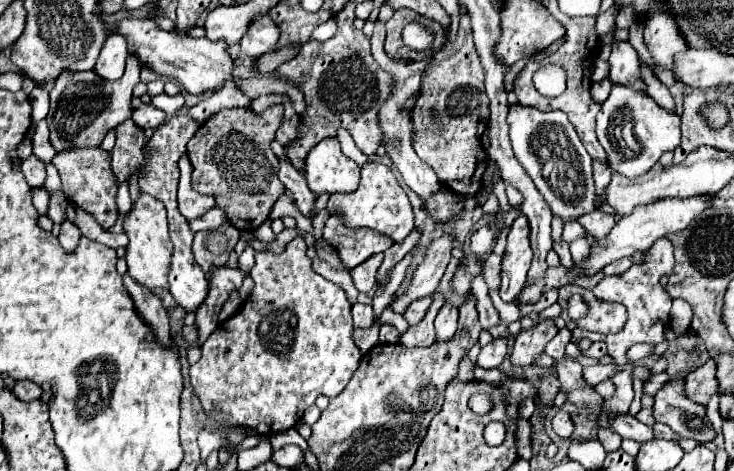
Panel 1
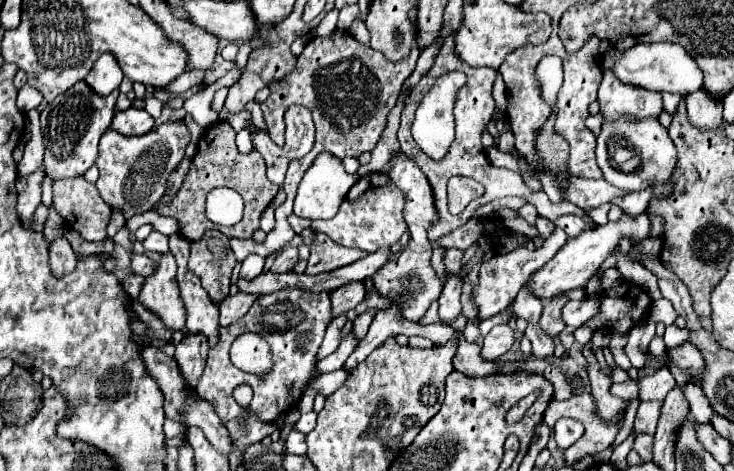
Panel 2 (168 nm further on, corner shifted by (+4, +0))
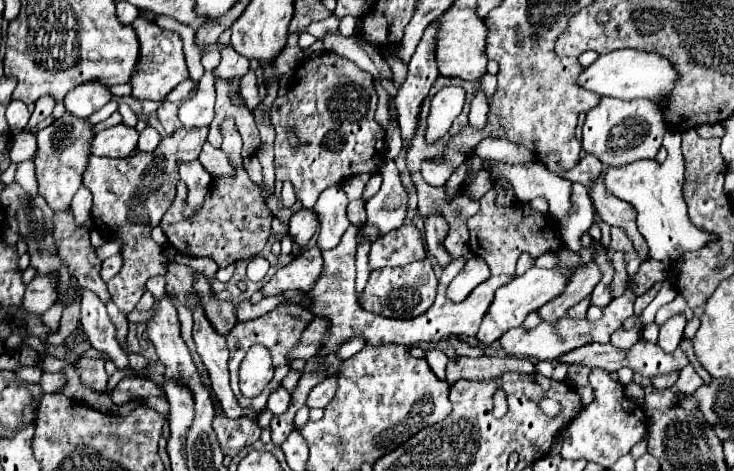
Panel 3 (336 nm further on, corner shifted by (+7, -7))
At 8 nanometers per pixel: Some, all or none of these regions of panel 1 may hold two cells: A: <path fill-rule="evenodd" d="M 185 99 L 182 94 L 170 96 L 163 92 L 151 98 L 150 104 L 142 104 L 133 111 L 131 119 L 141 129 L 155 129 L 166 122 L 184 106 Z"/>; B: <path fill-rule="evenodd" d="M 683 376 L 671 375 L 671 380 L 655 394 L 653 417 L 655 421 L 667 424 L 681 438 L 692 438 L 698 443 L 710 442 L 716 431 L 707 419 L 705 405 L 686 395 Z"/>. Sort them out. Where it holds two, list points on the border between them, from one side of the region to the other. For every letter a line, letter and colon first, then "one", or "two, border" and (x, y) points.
A: two, border (150, 102), (161, 109), (167, 117)
B: one

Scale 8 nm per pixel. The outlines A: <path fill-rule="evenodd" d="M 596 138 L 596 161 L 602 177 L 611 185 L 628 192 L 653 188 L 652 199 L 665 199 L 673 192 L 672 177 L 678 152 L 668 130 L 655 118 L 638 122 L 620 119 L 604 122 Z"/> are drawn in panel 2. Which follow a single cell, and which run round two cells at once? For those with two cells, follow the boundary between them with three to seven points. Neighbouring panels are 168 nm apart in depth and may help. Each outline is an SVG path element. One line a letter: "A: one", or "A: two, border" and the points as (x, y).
A: one

